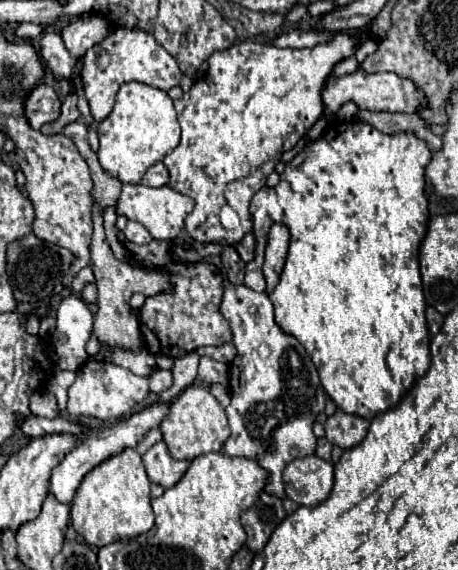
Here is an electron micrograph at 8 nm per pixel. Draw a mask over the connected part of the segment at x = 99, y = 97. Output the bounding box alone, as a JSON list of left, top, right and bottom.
[80,27,182,121]

